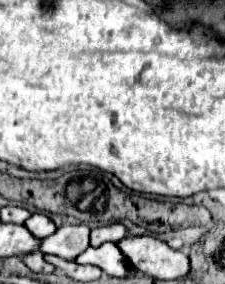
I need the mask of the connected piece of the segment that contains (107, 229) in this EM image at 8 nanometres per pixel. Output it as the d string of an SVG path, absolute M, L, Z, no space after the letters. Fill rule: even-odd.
M114 222L114 224L108 224L108 226L94 228L92 236L90 236L90 246L96 248L96 246L102 246L104 242L120 242L126 236L128 236L128 228L120 222Z

